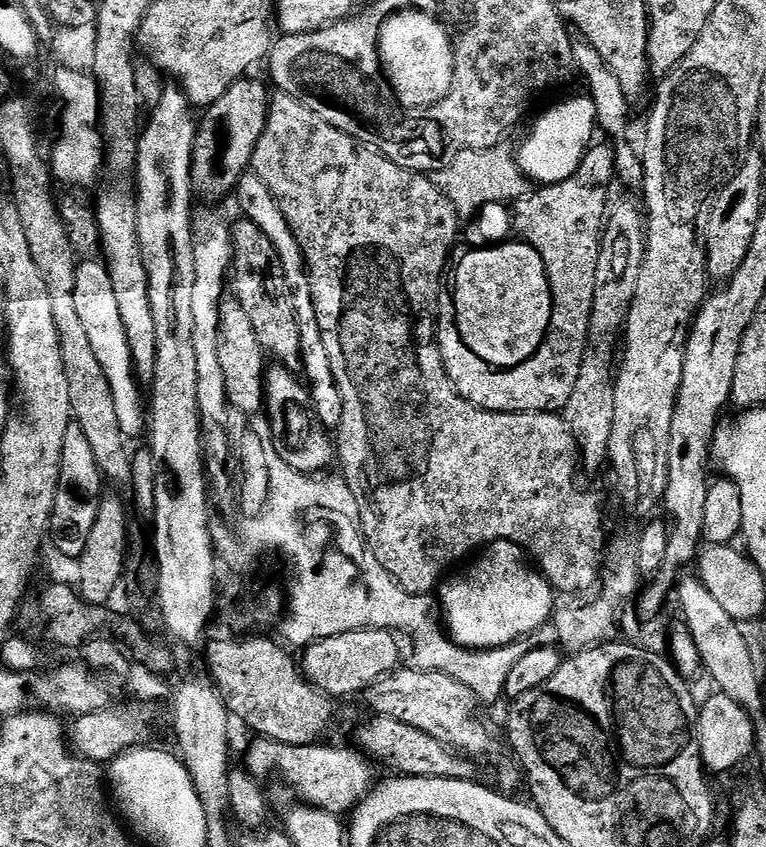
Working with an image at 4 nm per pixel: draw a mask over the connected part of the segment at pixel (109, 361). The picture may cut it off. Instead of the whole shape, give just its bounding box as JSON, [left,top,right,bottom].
[75,258,146,438]

